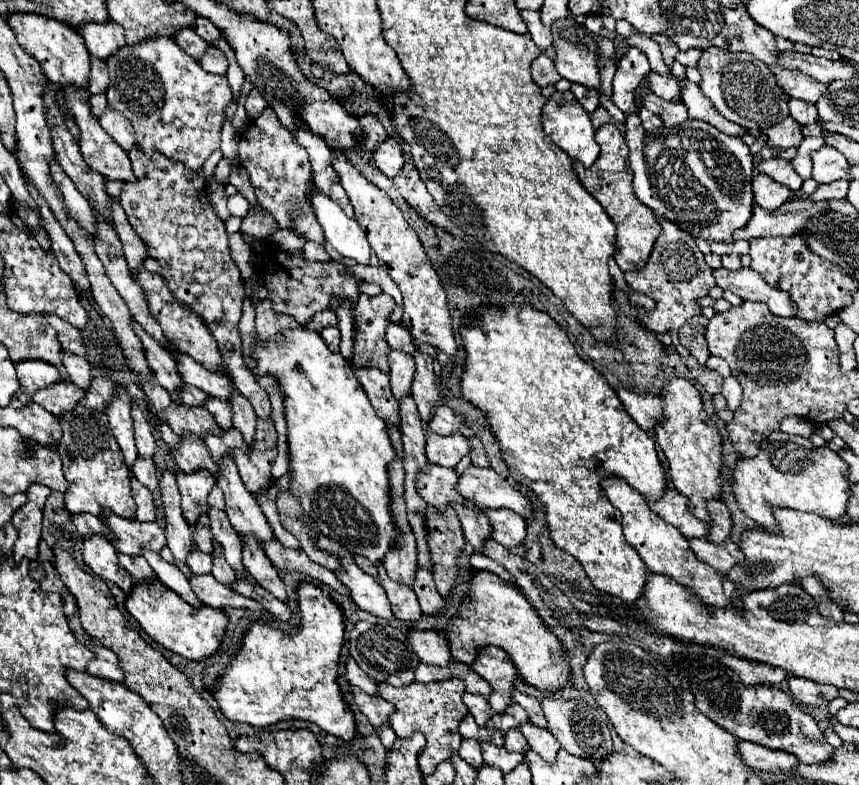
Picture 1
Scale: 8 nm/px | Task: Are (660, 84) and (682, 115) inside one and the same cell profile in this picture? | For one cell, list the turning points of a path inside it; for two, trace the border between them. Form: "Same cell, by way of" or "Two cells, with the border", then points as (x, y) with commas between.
Two cells, with the border (645, 78), (647, 78), (647, 84), (650, 86), (652, 93), (655, 93), (660, 99), (674, 103), (681, 102)

